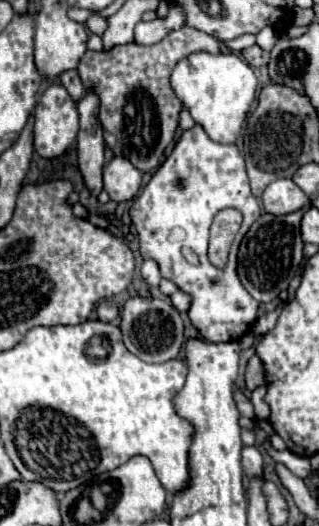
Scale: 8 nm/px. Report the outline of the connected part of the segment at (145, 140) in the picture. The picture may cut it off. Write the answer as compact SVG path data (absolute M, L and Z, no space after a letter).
M183 26L171 32L161 42L151 46L125 44L103 52L87 50L79 62L79 76L87 92L99 96L99 122L103 126L103 138L107 148L115 156L127 158L137 170L153 172L163 162L163 152L179 128L181 102L169 86L169 76L179 60L195 52L219 54L221 44L217 38L199 32L191 26Z

